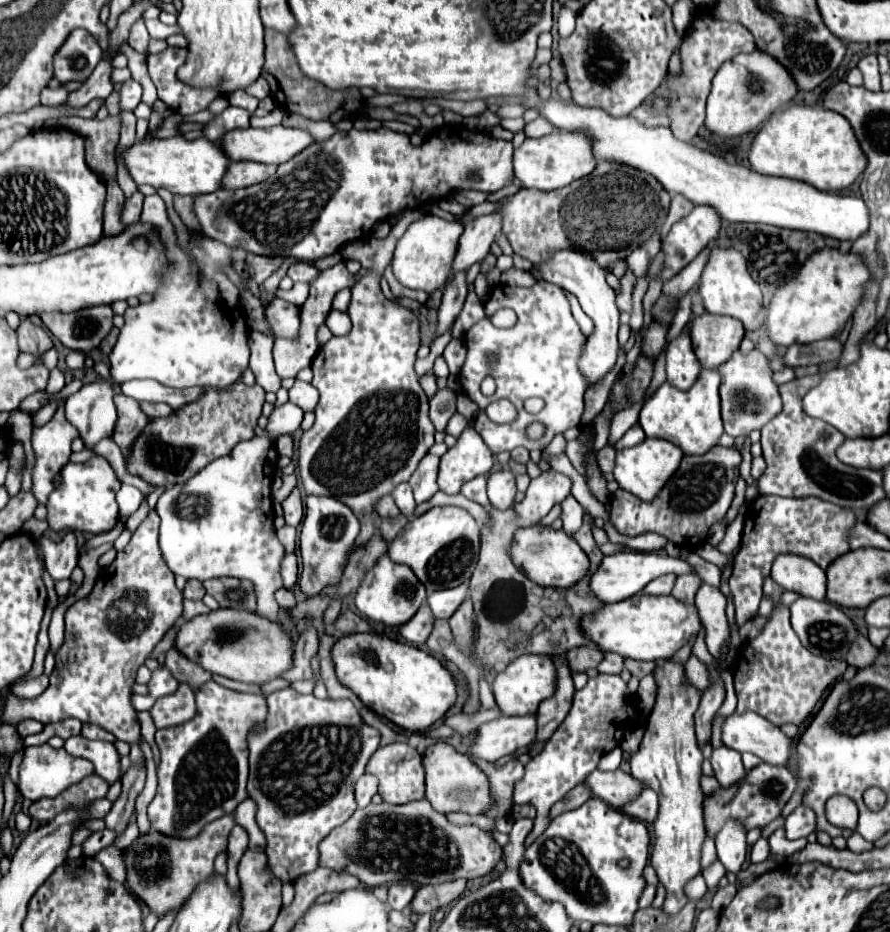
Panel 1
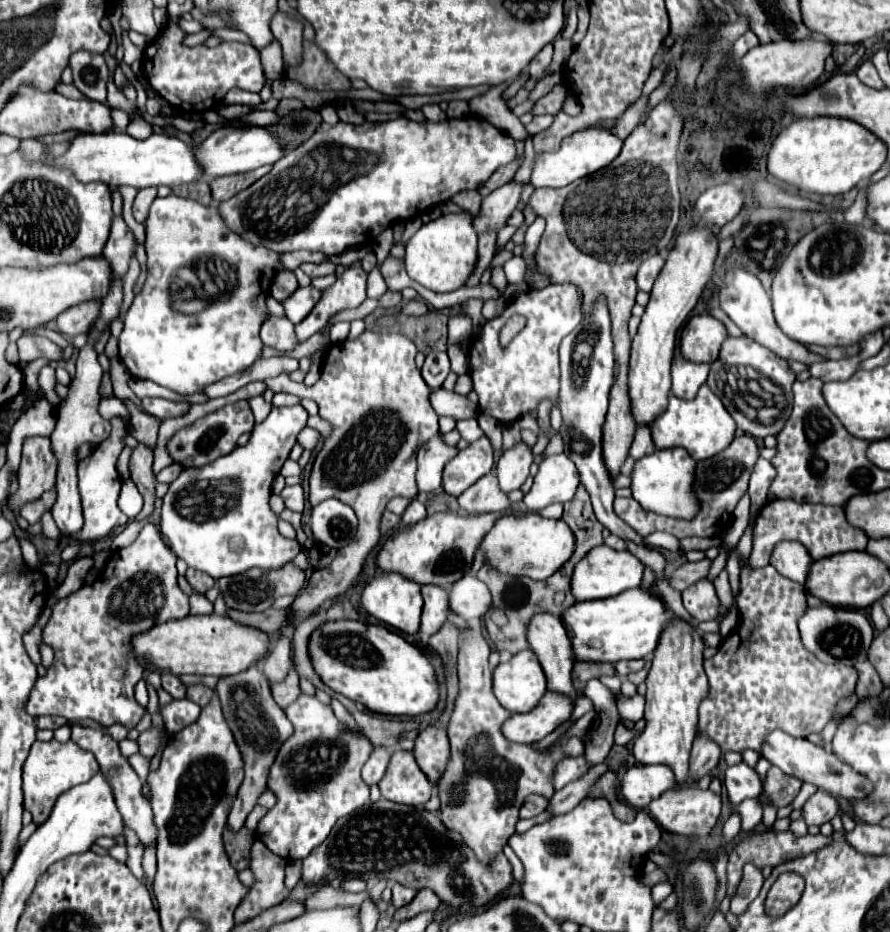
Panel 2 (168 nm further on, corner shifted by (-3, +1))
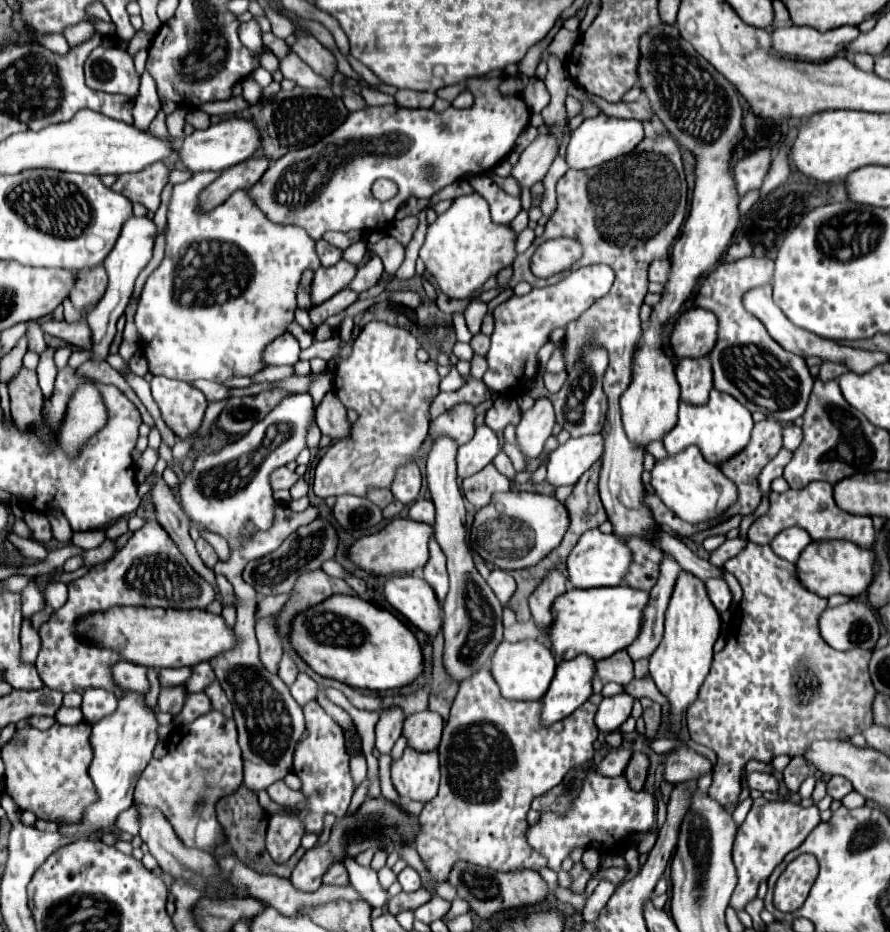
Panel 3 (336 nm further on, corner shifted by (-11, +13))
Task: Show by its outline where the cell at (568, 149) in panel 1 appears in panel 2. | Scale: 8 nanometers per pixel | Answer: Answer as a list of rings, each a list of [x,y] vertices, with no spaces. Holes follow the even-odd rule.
[[[584,128],[578,130],[570,136],[566,136],[560,144],[558,150],[554,152],[540,152],[534,156],[534,164],[532,164],[532,176],[530,176],[530,184],[534,188],[562,188],[568,186],[570,182],[584,178],[588,174],[594,174],[596,170],[608,166],[620,152],[622,148],[622,140],[616,138],[614,134],[610,134],[604,128]]]

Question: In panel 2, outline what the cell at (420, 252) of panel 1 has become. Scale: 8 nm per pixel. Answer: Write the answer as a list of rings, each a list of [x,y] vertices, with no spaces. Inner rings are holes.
[[[444,214],[428,224],[424,224],[412,240],[406,244],[406,272],[418,284],[434,292],[452,292],[466,284],[470,272],[476,264],[476,242],[478,236],[472,226],[470,214]]]

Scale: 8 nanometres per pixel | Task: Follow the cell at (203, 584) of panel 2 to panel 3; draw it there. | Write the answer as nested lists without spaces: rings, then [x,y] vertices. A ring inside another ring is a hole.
[[[202,536],[196,540],[196,548],[198,548],[198,552],[200,552],[204,564],[206,564],[208,568],[214,568],[214,564],[218,562],[218,554],[214,552],[214,548],[212,548]]]

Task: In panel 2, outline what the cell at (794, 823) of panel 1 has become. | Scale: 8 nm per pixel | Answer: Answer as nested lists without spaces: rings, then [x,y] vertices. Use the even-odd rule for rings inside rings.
[[[818,790],[806,800],[802,808],[802,818],[806,826],[822,826],[824,822],[830,822],[838,812],[840,812],[840,806],[836,798],[830,796],[828,792]]]

